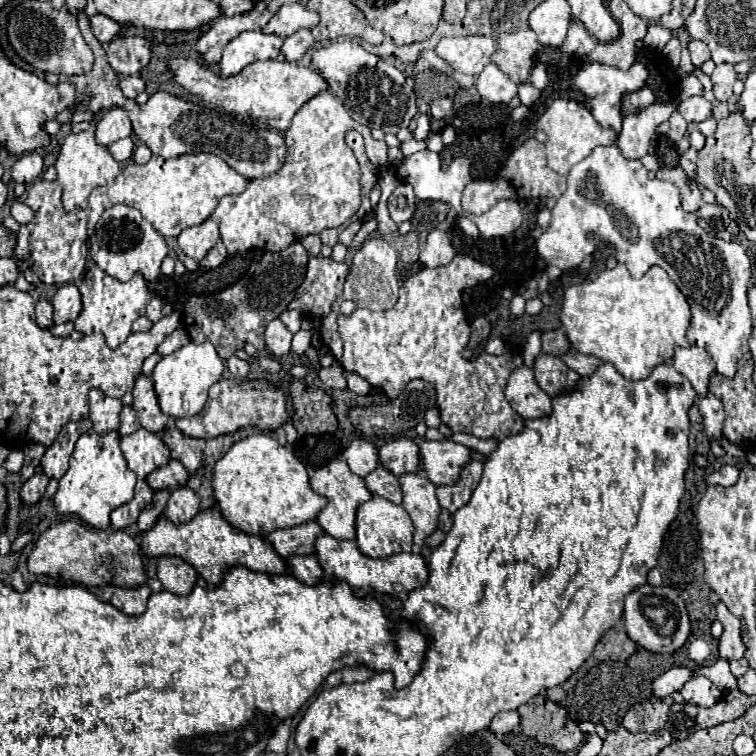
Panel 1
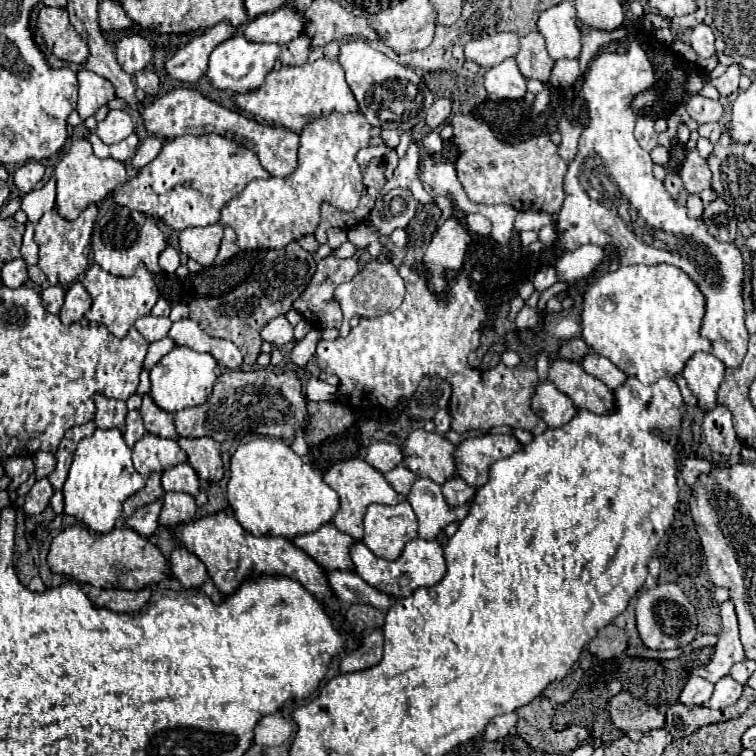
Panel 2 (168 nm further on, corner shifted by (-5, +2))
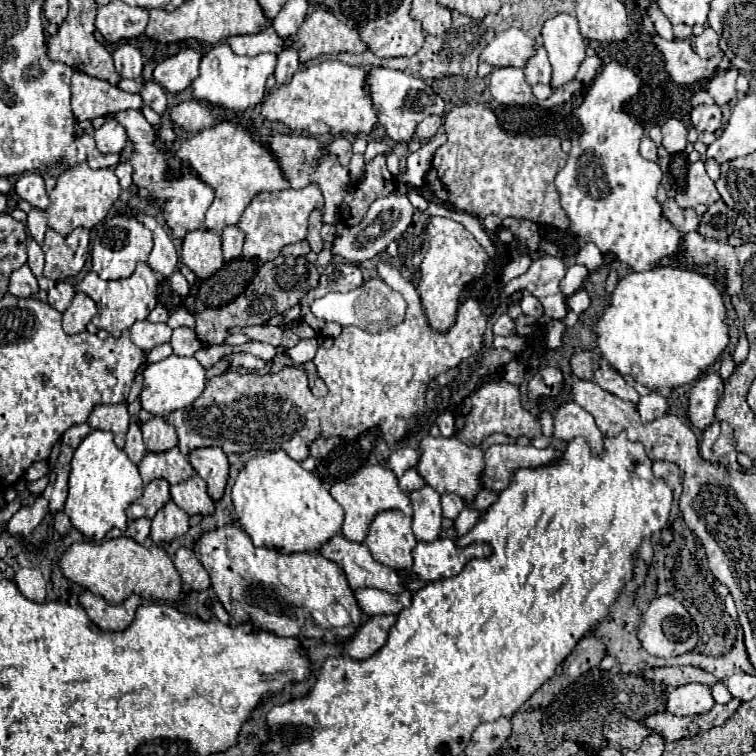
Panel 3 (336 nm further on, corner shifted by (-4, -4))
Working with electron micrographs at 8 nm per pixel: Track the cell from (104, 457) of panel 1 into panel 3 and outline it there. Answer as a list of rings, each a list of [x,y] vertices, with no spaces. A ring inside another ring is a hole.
[[[93,430],[75,450],[69,474],[69,496],[65,514],[71,524],[89,540],[101,542],[111,528],[125,530],[125,508],[143,494],[143,480],[129,456],[115,446],[111,432]]]

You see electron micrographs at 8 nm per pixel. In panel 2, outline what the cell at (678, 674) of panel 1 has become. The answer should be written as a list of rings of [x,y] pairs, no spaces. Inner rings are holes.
[[[730,600],[720,604],[720,616],[722,616],[722,634],[718,636],[718,642],[714,646],[712,660],[708,666],[692,672],[710,682],[718,682],[722,676],[728,676],[730,668],[746,658],[738,636],[738,620],[734,612],[734,604]]]

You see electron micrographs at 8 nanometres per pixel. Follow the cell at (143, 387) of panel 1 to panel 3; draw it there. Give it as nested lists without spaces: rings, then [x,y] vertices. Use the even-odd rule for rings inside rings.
[[[153,416],[149,422],[141,424],[143,440],[149,452],[163,452],[173,446],[177,446],[177,434],[171,424],[167,424],[165,418]]]

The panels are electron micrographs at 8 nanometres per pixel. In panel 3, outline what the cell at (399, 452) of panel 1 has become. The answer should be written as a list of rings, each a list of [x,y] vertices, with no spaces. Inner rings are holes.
[[[425,436],[419,444],[419,452],[421,452],[421,456],[419,456],[417,472],[439,494],[457,492],[461,498],[465,498],[469,502],[481,490],[479,476],[483,470],[483,450],[479,446],[467,446],[467,444],[459,442],[455,436],[453,438]]]

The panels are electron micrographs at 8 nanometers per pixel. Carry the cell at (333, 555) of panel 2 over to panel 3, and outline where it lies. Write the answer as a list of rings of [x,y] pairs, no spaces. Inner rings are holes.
[[[337,534],[317,552],[343,570],[351,590],[369,586],[391,594],[403,592],[403,578],[397,576],[395,570],[375,562],[367,546],[359,542],[349,542],[345,536]]]

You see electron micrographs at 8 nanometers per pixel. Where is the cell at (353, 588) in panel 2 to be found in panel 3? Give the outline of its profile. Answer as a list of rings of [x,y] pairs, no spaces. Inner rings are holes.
[[[359,588],[353,592],[357,598],[359,608],[367,616],[377,616],[377,614],[399,614],[403,608],[411,604],[411,592],[383,592],[377,588]]]

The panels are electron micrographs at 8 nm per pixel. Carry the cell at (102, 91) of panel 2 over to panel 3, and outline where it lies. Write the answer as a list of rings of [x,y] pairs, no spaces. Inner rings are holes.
[[[75,72],[71,80],[71,106],[75,120],[81,122],[129,108],[139,110],[143,100],[139,94],[127,94],[121,88],[107,84],[105,80]]]

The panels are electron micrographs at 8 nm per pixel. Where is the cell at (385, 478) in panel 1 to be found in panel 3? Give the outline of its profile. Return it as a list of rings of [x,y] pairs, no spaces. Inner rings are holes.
[[[415,468],[407,470],[407,472],[399,478],[399,488],[401,488],[403,492],[407,492],[407,494],[411,494],[413,490],[419,490],[419,488],[423,488],[423,486],[425,486],[425,480],[417,474]]]

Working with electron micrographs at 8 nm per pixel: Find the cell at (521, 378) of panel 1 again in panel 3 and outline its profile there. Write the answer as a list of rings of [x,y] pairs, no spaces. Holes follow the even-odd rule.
[[[565,402],[553,412],[553,438],[567,442],[577,436],[589,440],[595,454],[603,452],[603,434],[595,426],[593,416],[577,402]]]

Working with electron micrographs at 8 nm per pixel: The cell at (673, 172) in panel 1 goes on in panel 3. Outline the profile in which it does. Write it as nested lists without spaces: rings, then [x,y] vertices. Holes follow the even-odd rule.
[[[667,198],[663,202],[663,214],[681,230],[681,232],[691,232],[697,230],[699,226],[699,216],[695,214],[693,208],[679,208],[673,198]]]

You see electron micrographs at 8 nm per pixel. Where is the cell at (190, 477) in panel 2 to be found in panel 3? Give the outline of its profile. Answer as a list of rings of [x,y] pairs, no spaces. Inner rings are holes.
[[[193,474],[189,480],[179,482],[169,488],[171,500],[183,508],[189,516],[193,514],[211,514],[213,512],[213,500],[207,494],[207,484],[199,474]]]

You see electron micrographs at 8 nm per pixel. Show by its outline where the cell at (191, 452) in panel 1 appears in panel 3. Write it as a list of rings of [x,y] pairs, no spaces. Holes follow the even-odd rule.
[[[195,448],[189,454],[189,462],[195,472],[207,482],[207,492],[213,500],[223,496],[227,478],[229,478],[229,462],[221,448]]]

